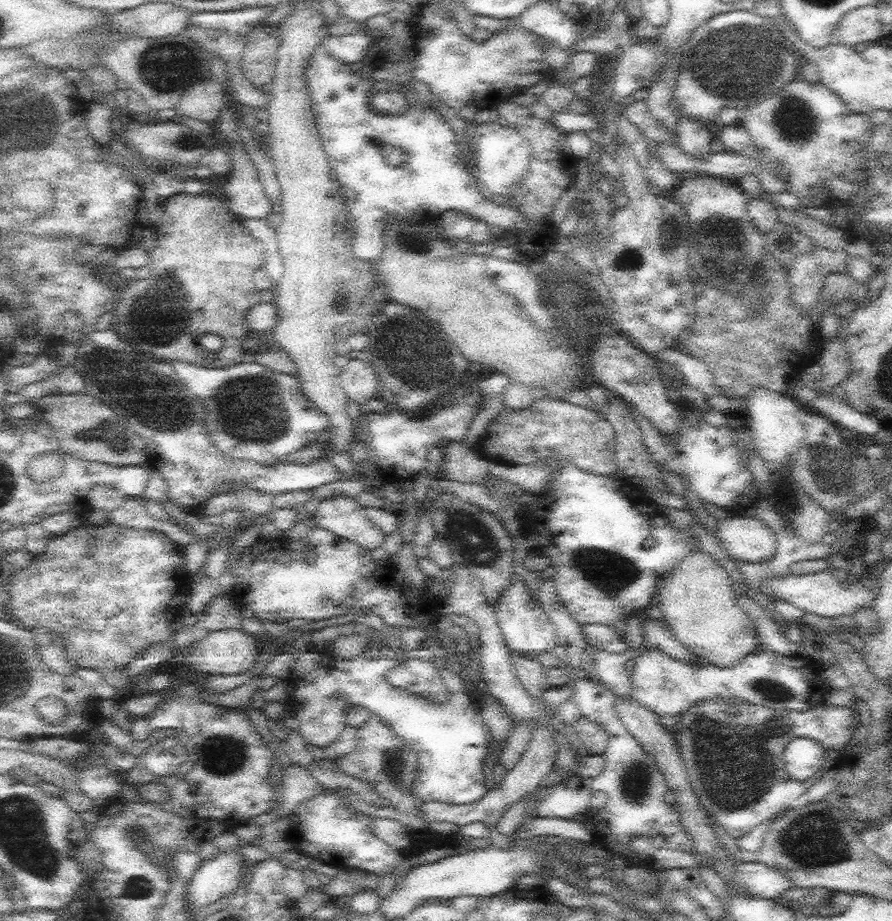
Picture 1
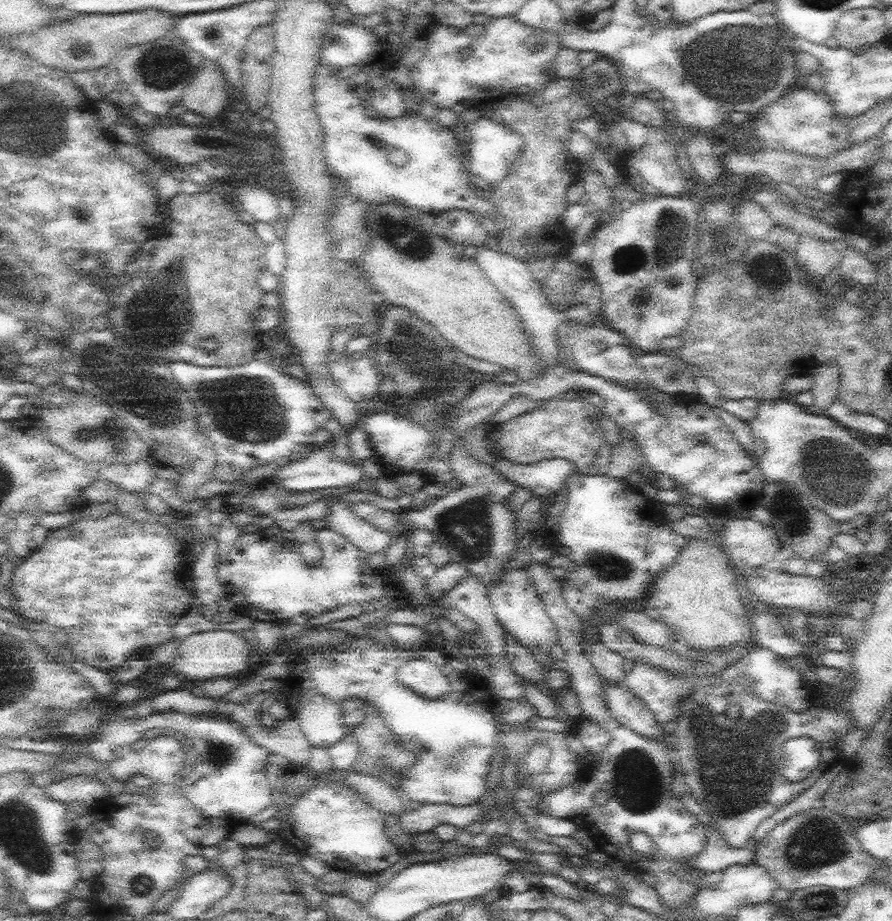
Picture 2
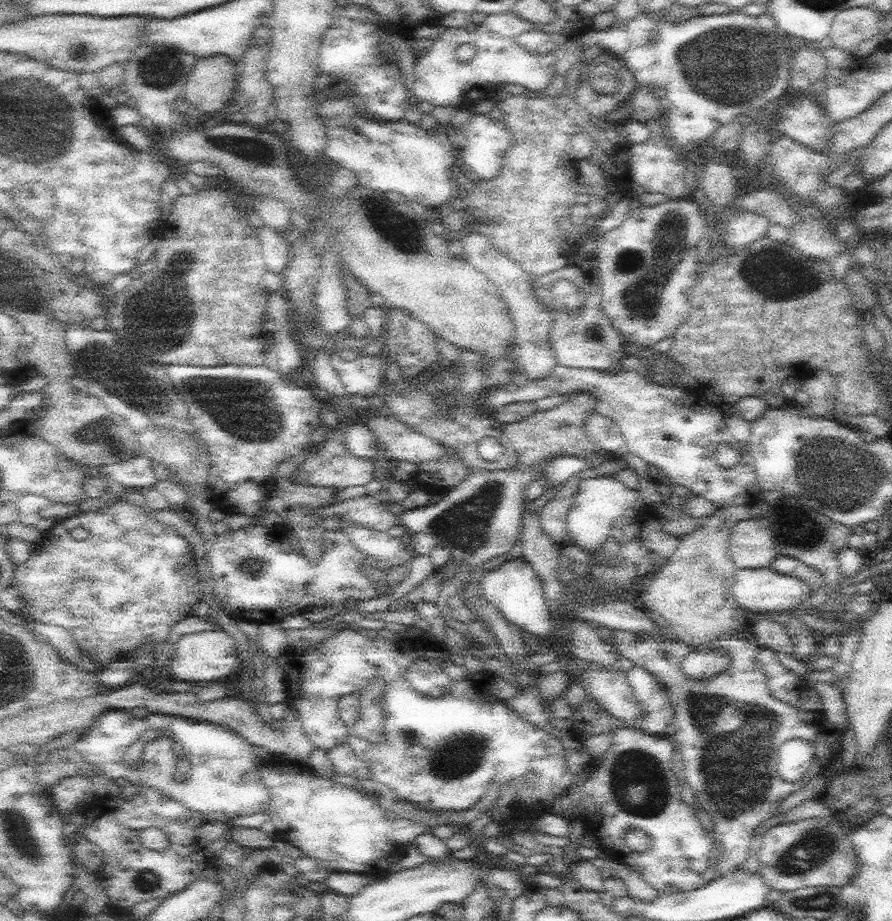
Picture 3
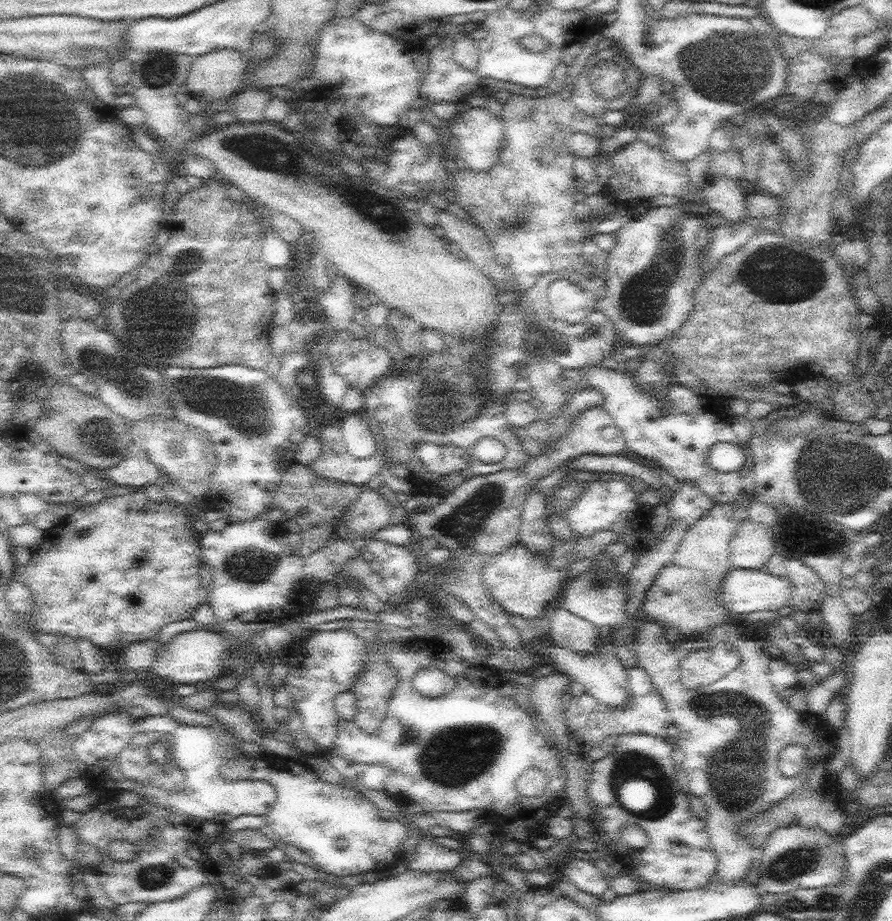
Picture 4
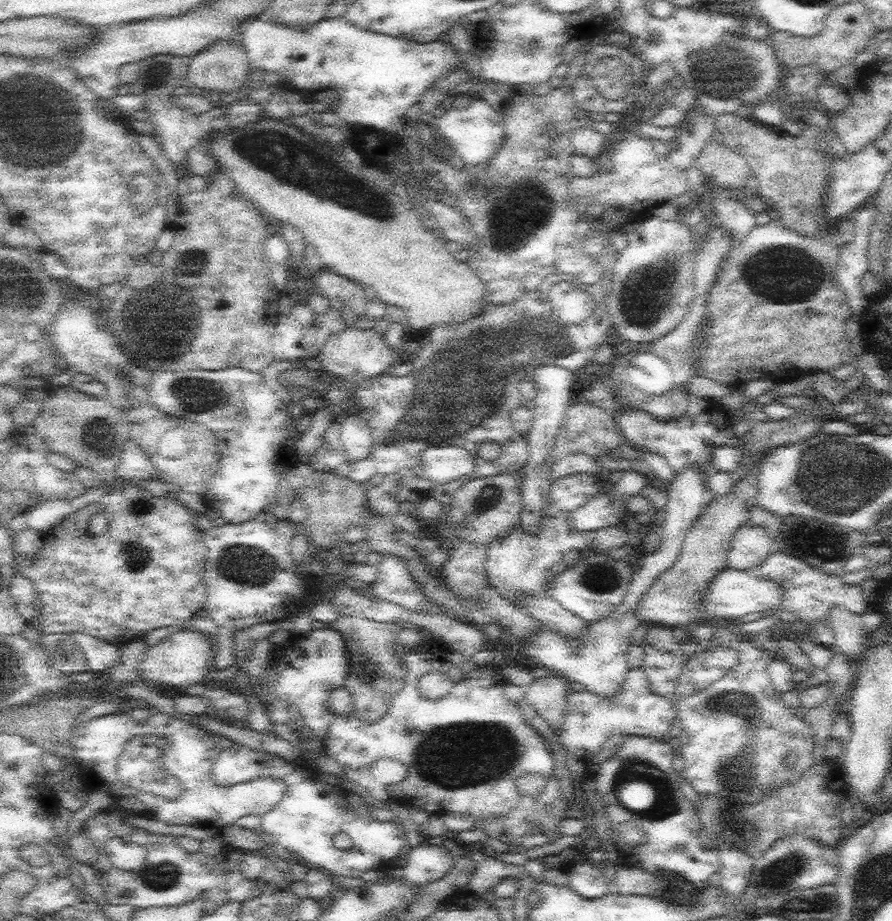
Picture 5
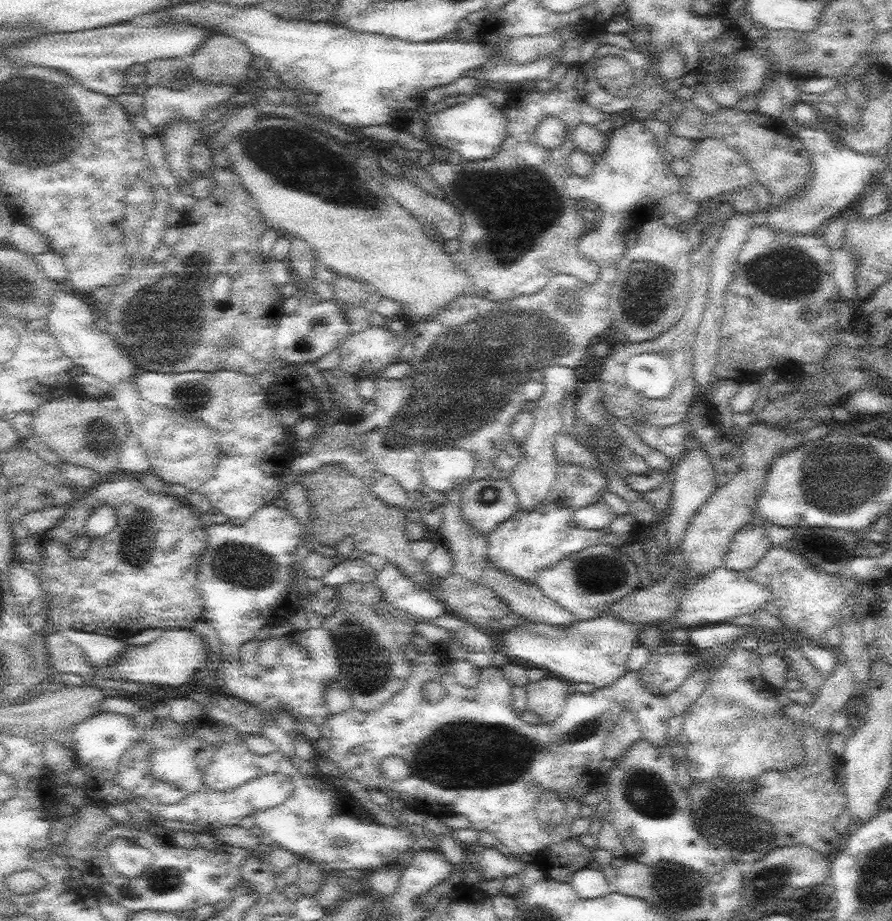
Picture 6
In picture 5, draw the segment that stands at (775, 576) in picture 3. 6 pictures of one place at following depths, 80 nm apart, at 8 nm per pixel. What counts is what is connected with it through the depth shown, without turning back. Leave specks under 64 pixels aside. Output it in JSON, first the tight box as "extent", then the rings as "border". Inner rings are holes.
{"extent":[703,568,784,622],"border":[[[754,568],[749,570],[724,570],[719,579],[712,581],[705,597],[703,606],[705,619],[714,622],[716,618],[742,618],[752,612],[771,613],[781,608],[784,589],[779,582],[758,576]]]}

